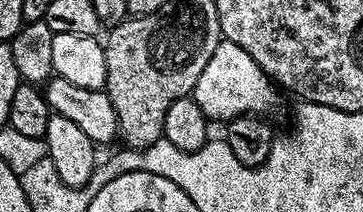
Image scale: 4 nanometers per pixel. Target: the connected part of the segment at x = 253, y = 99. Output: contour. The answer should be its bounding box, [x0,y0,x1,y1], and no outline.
[191,39,278,123]

